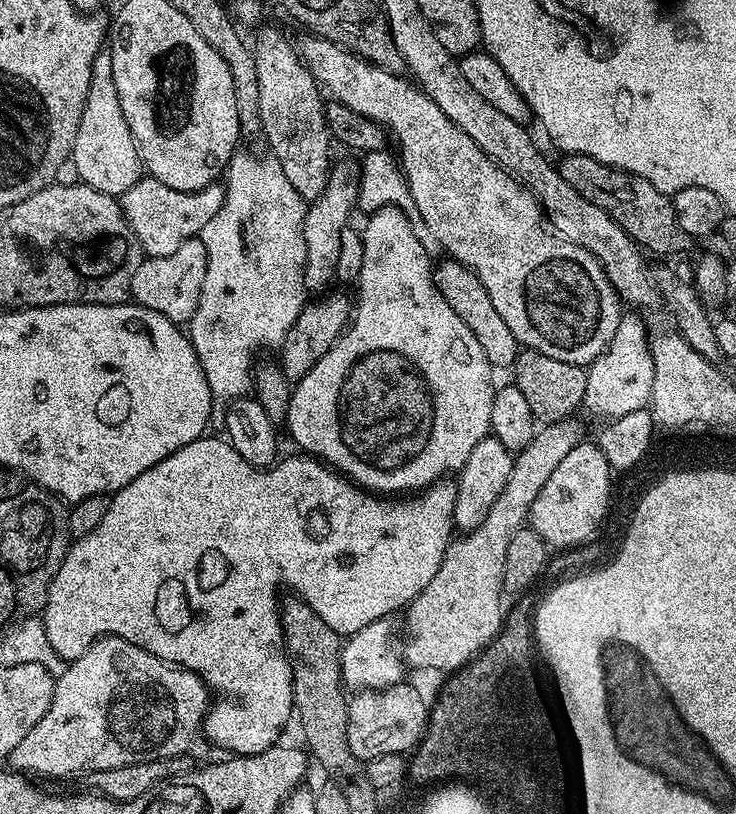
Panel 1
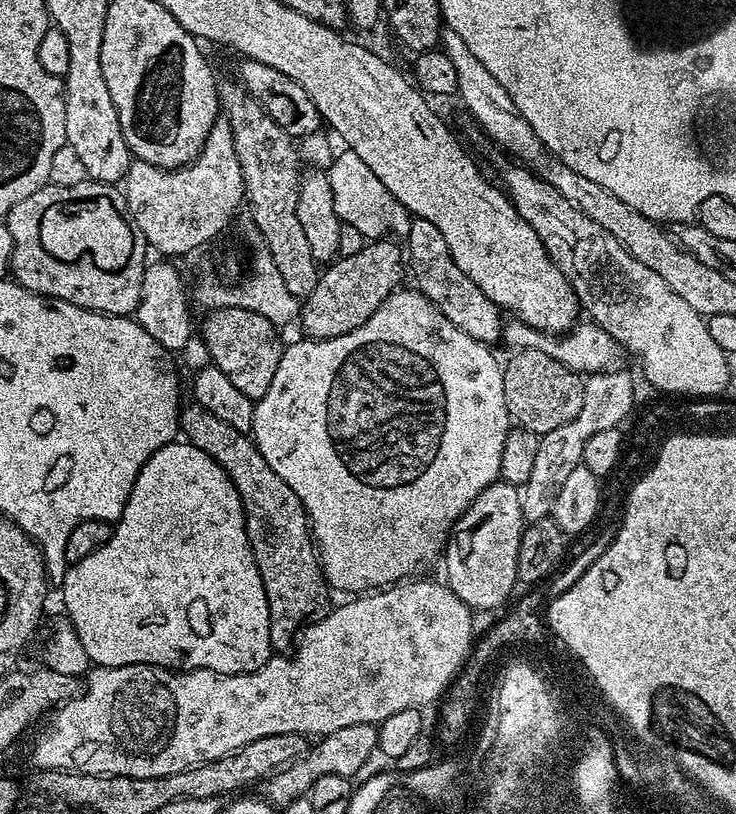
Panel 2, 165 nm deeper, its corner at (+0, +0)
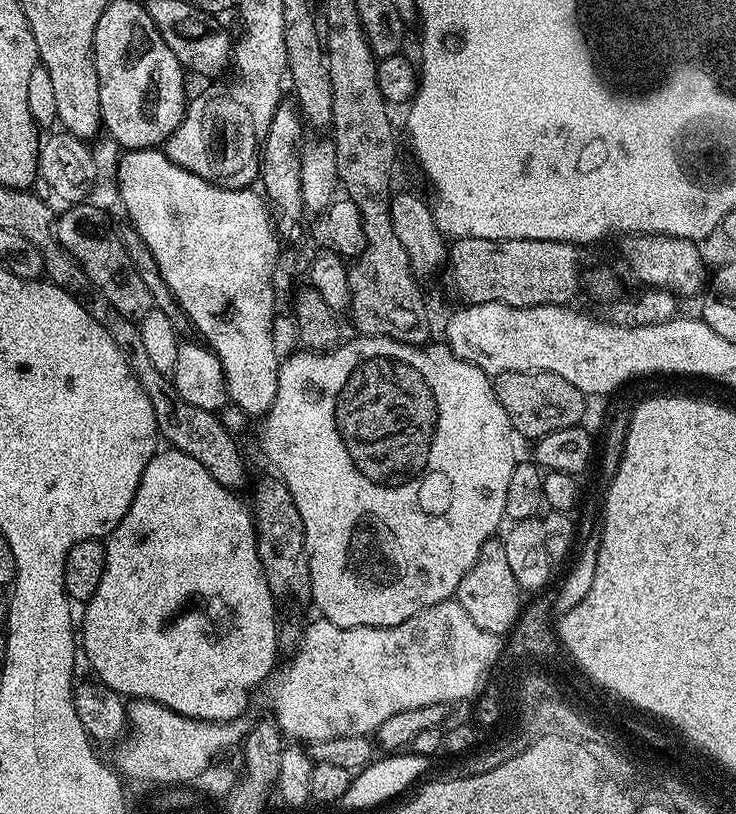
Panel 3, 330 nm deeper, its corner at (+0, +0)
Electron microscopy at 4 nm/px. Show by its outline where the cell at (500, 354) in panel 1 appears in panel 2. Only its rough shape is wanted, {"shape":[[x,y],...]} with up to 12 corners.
{"shape":[[413,219],[415,287],[462,334],[499,345],[502,310],[454,262],[438,226]]}

